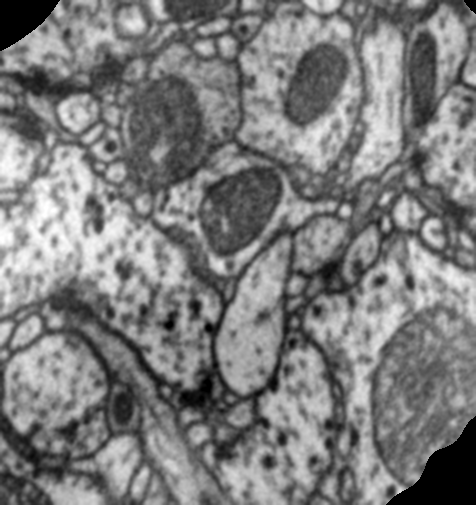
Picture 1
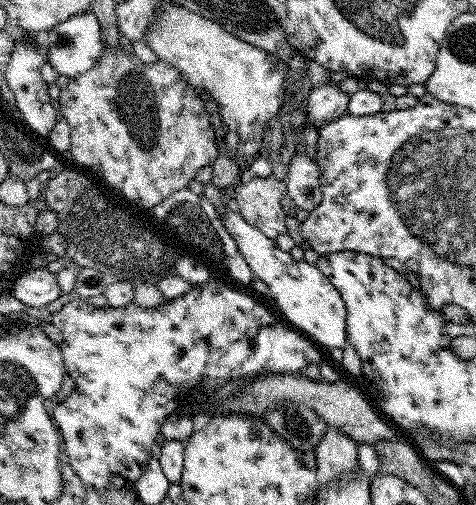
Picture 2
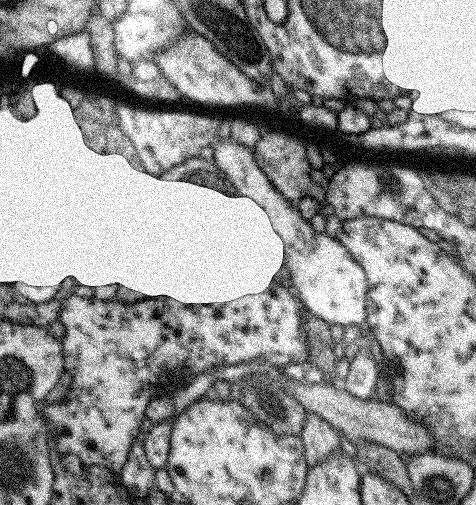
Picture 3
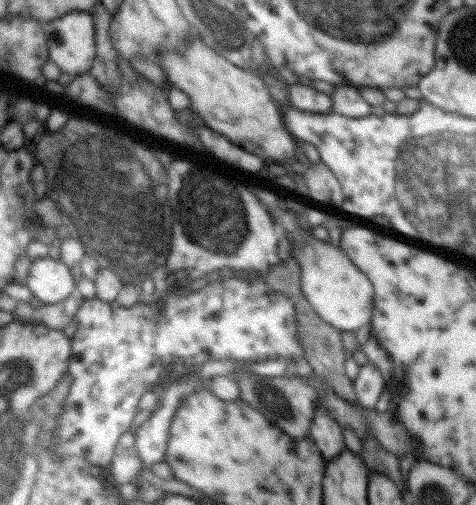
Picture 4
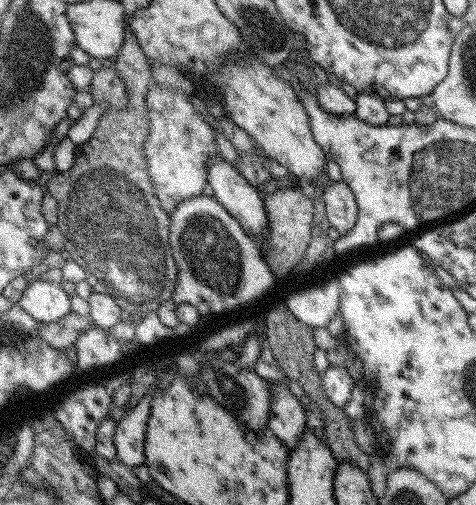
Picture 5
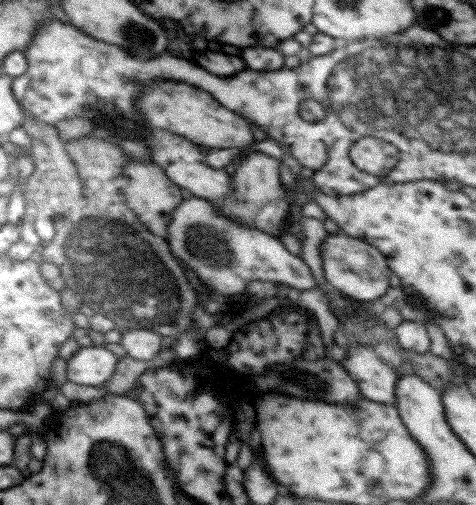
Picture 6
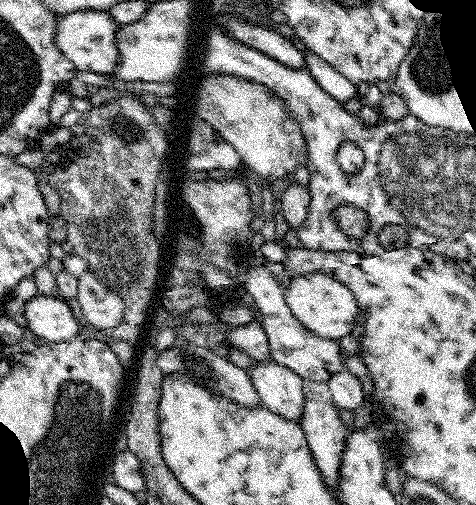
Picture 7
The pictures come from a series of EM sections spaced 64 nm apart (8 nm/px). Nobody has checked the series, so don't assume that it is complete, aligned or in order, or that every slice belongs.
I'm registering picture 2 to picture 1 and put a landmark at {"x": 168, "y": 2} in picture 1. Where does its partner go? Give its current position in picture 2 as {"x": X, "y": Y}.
{"x": 21, "y": 164}

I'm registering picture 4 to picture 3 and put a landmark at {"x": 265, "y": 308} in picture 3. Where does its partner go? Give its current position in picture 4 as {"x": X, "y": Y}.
{"x": 268, "y": 309}

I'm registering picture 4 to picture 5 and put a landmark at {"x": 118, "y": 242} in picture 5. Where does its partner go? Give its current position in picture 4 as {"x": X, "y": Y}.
{"x": 115, "y": 208}

